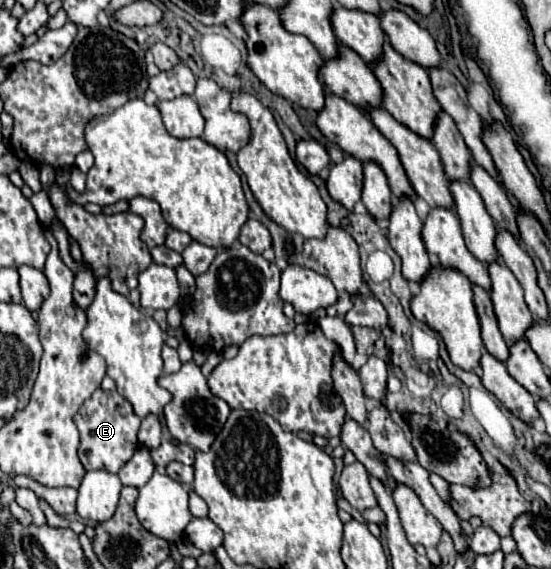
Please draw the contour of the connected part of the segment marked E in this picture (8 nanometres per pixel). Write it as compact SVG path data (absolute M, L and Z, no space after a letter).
M97 390L89 400L83 402L81 410L75 416L75 424L81 432L81 446L79 446L79 460L85 470L105 470L117 474L119 468L135 454L139 448L137 430L139 430L139 416L131 412L131 404L123 400L117 392Z

